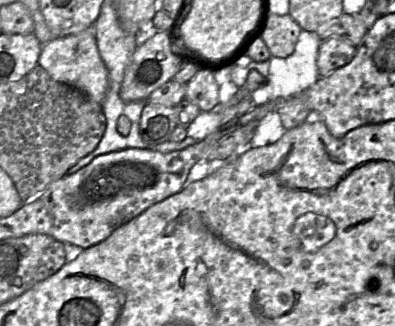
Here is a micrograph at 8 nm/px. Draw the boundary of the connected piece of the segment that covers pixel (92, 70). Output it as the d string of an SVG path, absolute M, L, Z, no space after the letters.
M91 29L64 37L56 37L44 44L38 65L43 67L54 80L82 91L98 104L103 102L109 87L108 71L100 57Z

